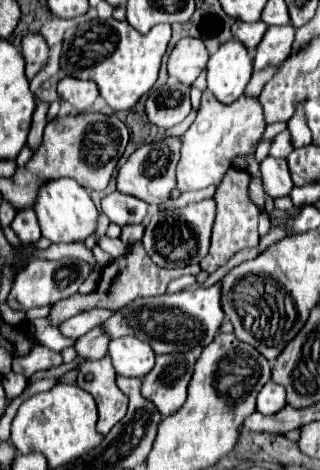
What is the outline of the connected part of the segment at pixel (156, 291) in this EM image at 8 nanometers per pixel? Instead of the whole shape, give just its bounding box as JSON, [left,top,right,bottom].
[50,242,200,326]

